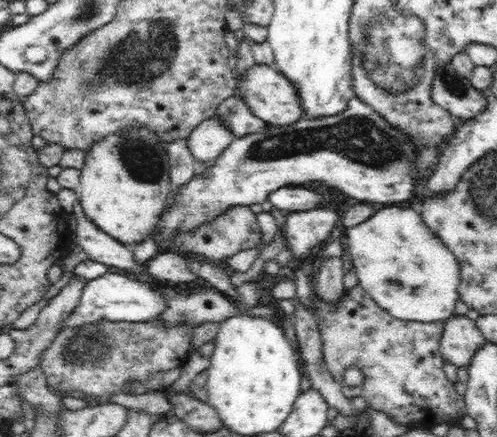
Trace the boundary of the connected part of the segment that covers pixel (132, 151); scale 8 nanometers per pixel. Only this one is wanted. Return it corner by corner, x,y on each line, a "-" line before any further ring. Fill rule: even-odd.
144,127
124,130
92,143
80,174
80,203
88,220
100,231
133,249
152,237
165,211
170,189
166,142

